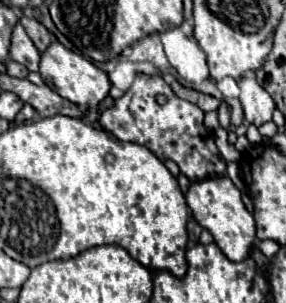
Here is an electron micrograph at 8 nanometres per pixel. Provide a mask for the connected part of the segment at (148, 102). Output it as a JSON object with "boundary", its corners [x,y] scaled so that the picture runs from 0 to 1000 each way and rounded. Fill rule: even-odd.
{"boundary":[[[483,238],[441,310],[399,330],[399,350],[350,376],[350,409],[364,429],[392,436],[434,469],[517,482],[566,535],[615,535],[657,594],[706,594],[706,581],[734,581],[734,568],[790,568],[790,535],[769,521],[748,475],[748,442],[713,416],[713,370],[685,343],[608,317],[601,290],[559,244]],[[552,310],[580,317],[580,343],[545,337]]]}

